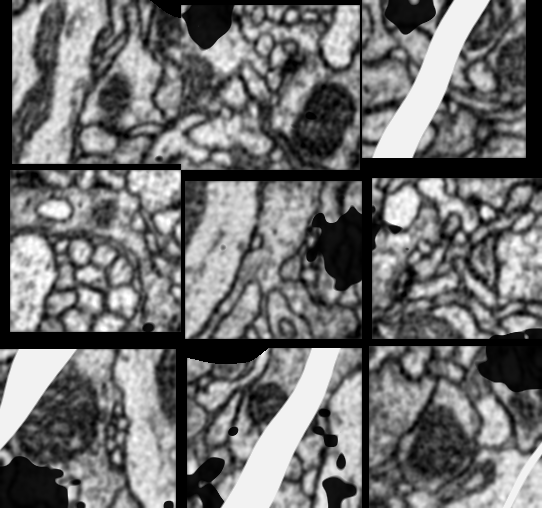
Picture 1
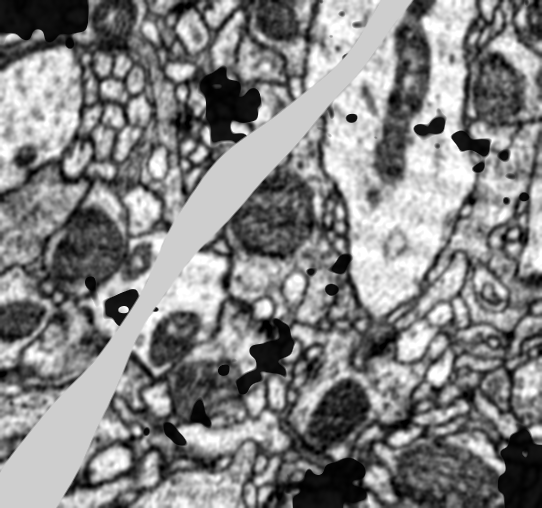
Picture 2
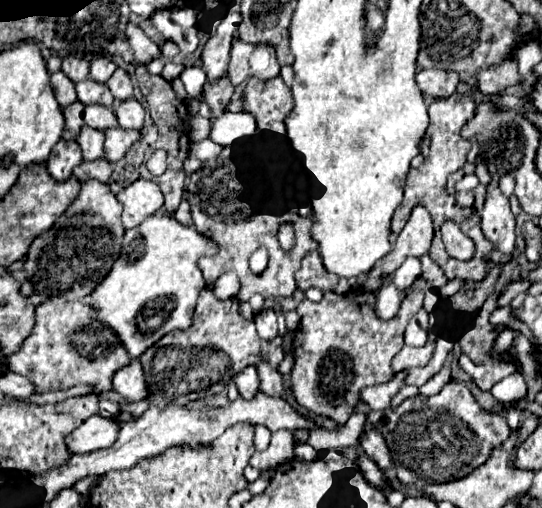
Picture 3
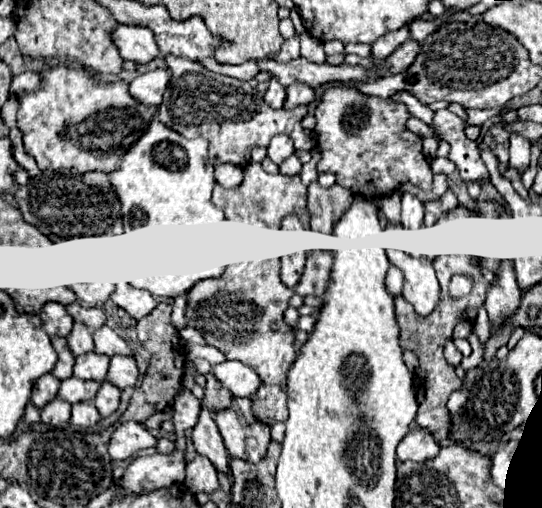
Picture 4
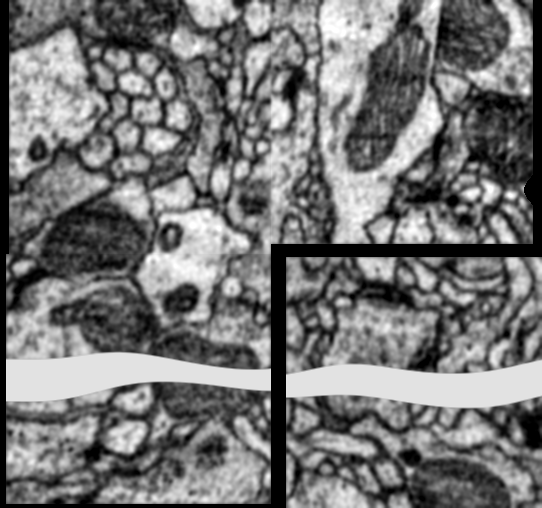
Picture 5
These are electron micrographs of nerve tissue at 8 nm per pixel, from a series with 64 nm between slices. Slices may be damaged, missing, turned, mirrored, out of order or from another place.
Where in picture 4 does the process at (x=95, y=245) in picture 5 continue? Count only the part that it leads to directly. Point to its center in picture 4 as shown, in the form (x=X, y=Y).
(x=76, y=208)

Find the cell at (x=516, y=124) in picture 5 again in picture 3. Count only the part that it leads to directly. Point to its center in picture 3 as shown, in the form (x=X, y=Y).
(x=507, y=141)

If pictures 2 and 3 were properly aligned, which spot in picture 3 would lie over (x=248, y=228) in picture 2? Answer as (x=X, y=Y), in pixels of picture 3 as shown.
(x=210, y=202)

